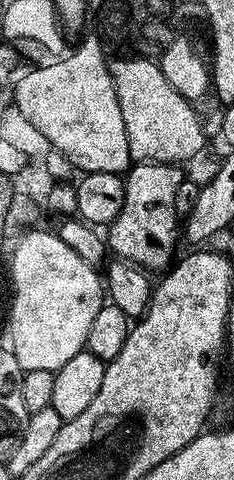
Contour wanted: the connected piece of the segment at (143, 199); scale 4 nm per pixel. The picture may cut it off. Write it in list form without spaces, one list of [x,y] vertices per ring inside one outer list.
[[[132,163],[127,169],[121,214],[117,214],[105,232],[107,247],[118,259],[127,260],[151,274],[162,273],[171,267],[177,256],[175,239],[181,236],[181,216],[175,211],[177,186],[181,186],[185,178],[181,169],[178,163]]]

